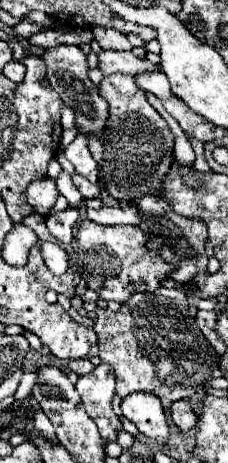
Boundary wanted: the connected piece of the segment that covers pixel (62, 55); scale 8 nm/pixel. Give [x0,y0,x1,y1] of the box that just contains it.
[41,46,107,138]

